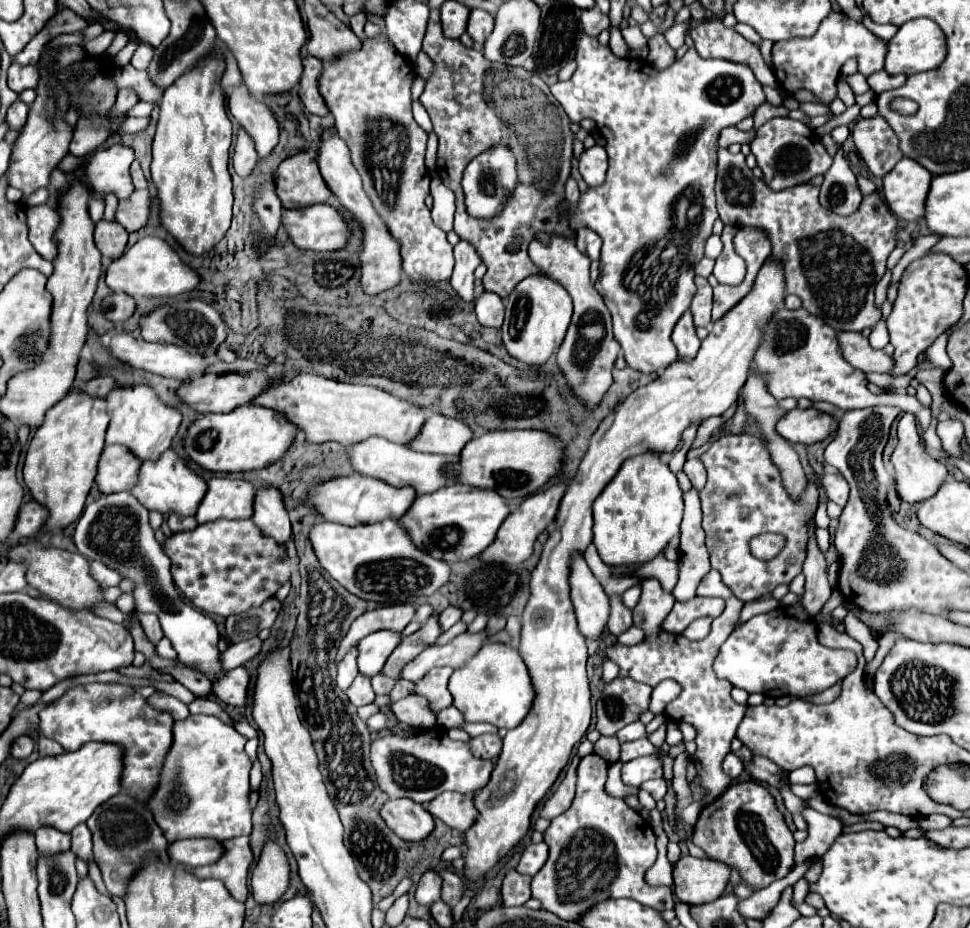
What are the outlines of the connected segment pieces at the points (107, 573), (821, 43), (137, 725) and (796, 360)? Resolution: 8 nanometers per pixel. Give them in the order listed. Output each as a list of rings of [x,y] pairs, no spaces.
[[[91,562],[91,574],[101,586],[119,586],[123,580],[123,576],[117,570],[103,566],[103,562]]]
[[[831,12],[811,38],[795,38],[787,42],[775,42],[771,50],[773,72],[787,94],[795,94],[797,90],[813,92],[821,104],[831,104],[837,98],[835,82],[841,66],[849,58],[857,58],[858,72],[865,77],[883,69],[885,60],[885,42],[871,34],[861,22],[843,16],[841,12]]]
[[[75,684],[61,698],[39,712],[39,736],[59,742],[65,752],[79,750],[85,742],[107,742],[123,750],[121,788],[139,804],[147,804],[159,784],[159,770],[173,742],[173,718],[153,708],[135,688],[125,684]]]
[[[779,308],[769,322],[763,326],[763,336],[759,348],[753,356],[753,364],[757,374],[763,376],[767,392],[777,400],[795,396],[809,398],[811,402],[831,402],[841,410],[853,408],[869,408],[869,406],[890,405],[898,407],[902,412],[911,412],[917,417],[918,424],[925,431],[931,422],[930,408],[923,406],[915,396],[908,394],[888,395],[871,394],[867,390],[867,378],[861,370],[851,368],[839,352],[833,328],[829,328],[823,320],[809,314],[803,308],[787,310]]]

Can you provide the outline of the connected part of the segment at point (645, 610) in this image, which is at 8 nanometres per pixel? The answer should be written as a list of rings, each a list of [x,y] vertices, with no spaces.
[[[709,570],[699,584],[701,584],[697,588],[699,596],[719,596],[727,602],[723,614],[713,620],[711,632],[707,638],[703,638],[699,642],[691,642],[685,636],[669,634],[669,632],[663,632],[659,628],[665,614],[669,614],[669,610],[673,608],[675,598],[661,590],[659,580],[649,578],[649,580],[641,582],[643,594],[641,594],[639,604],[633,608],[633,624],[637,628],[643,628],[645,640],[641,644],[635,644],[635,646],[613,644],[607,650],[607,656],[619,664],[619,668],[621,668],[619,676],[629,676],[629,678],[643,682],[643,684],[649,684],[649,686],[655,686],[661,680],[671,678],[683,688],[681,694],[673,702],[667,704],[665,714],[675,722],[687,722],[687,724],[693,724],[697,728],[697,740],[695,740],[697,752],[693,756],[693,762],[697,768],[699,786],[705,790],[702,803],[706,806],[719,798],[735,782],[733,778],[723,774],[721,766],[724,757],[731,751],[732,739],[735,737],[747,706],[737,704],[729,694],[733,686],[727,680],[719,680],[713,672],[713,660],[719,652],[719,646],[731,634],[731,626],[739,622],[739,612],[743,608],[743,602],[731,596],[731,590],[727,590],[727,586],[721,582],[721,574],[717,570]]]

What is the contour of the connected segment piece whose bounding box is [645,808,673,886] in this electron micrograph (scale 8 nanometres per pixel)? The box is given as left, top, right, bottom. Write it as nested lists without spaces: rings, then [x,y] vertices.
[[[657,808],[651,810],[651,822],[653,822],[653,830],[657,836],[657,862],[647,870],[645,874],[645,882],[651,886],[671,886],[673,878],[671,878],[671,862],[667,860],[667,836],[661,828],[661,814]]]

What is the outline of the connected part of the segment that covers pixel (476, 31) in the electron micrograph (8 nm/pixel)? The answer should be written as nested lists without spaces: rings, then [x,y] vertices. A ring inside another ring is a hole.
[[[471,10],[469,14],[469,24],[467,24],[467,34],[473,38],[477,50],[483,50],[483,40],[487,40],[487,34],[493,30],[493,16],[485,10]]]

